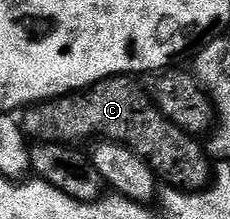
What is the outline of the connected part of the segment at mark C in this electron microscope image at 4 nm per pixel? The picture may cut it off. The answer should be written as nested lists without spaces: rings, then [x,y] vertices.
[[[112,75],[88,87],[86,91],[76,91],[74,95],[37,103],[22,112],[23,133],[35,141],[68,145],[79,145],[82,139],[106,137],[116,143],[127,144],[151,164],[156,176],[161,177],[164,184],[172,188],[198,191],[208,186],[213,175],[213,163],[204,144],[202,147],[199,144],[202,142],[196,136],[188,135],[173,121],[166,119],[155,102],[147,96],[146,90],[135,83],[138,82],[126,75]]]

